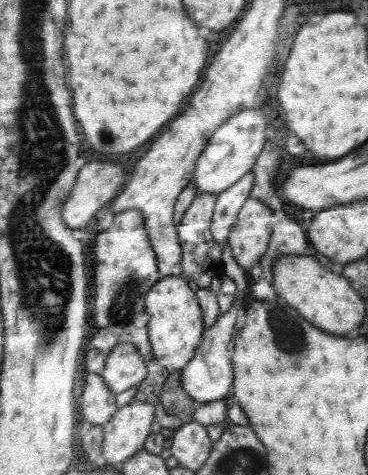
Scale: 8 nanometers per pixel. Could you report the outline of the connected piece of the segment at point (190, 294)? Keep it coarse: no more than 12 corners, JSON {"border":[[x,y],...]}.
{"border":[[186,276],[147,295],[155,354],[183,371],[208,331]]}

